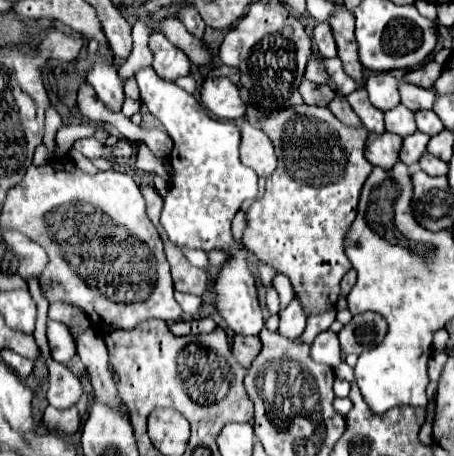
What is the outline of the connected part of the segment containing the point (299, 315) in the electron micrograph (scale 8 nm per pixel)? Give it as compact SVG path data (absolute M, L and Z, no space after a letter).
M293 297L293 301L279 313L281 323L279 323L279 333L283 337L289 339L297 339L301 337L301 333L305 331L305 311L301 309L301 301L297 301L297 297Z

